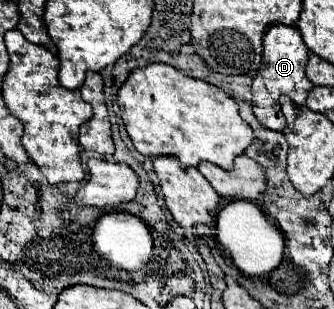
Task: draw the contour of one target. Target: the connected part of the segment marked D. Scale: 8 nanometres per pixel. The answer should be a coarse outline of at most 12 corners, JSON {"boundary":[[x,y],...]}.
{"boundary":[[273,25],[253,79],[253,113],[285,129],[279,97],[305,103],[309,49],[301,31]]}

